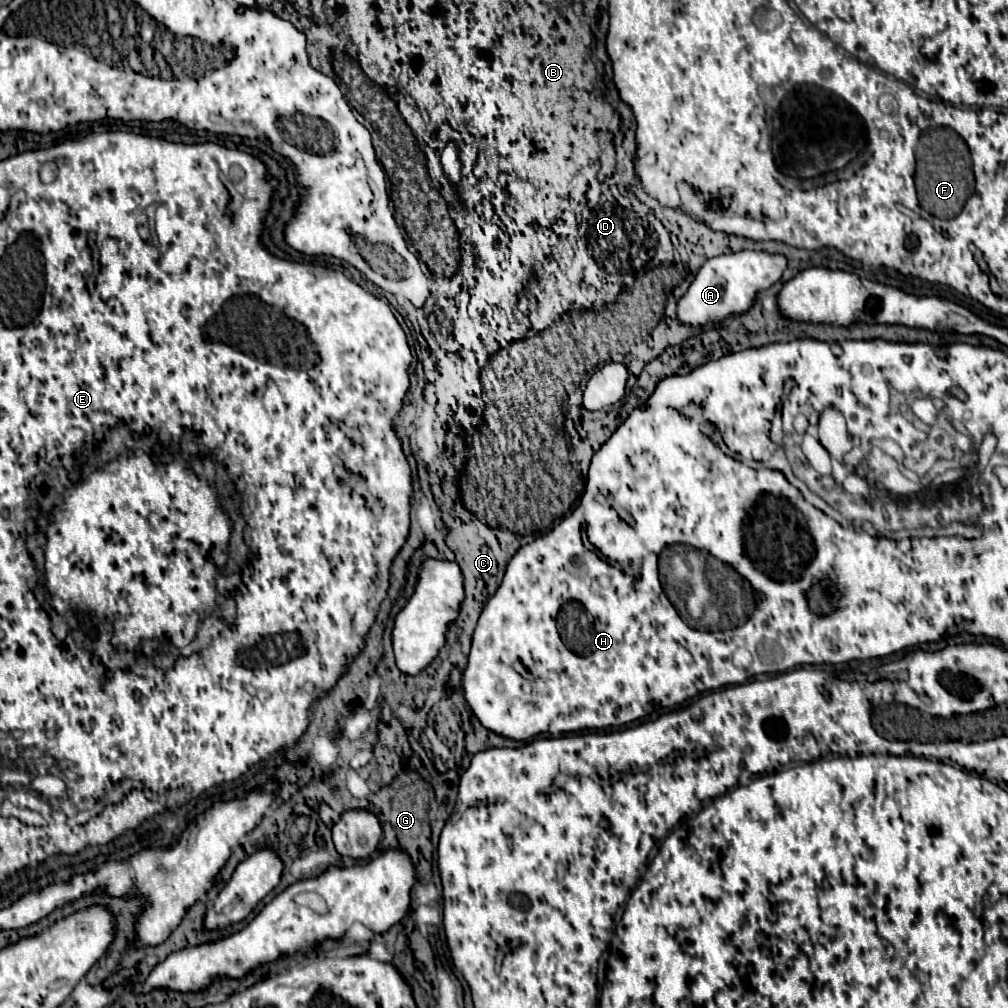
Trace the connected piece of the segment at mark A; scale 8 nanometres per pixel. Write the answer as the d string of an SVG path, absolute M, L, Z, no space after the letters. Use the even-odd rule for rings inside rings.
M742 250L728 256L716 256L704 262L694 276L686 294L678 298L676 318L682 326L716 326L722 324L730 314L744 314L752 308L756 294L770 288L780 280L786 268L786 258L780 254L766 254L754 250Z

